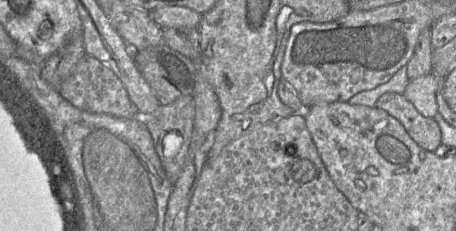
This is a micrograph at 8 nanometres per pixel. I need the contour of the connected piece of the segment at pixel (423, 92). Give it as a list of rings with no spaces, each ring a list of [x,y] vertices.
[[[431,72],[409,81],[403,95],[422,116],[433,118],[438,113],[436,101],[437,88],[438,79]]]

